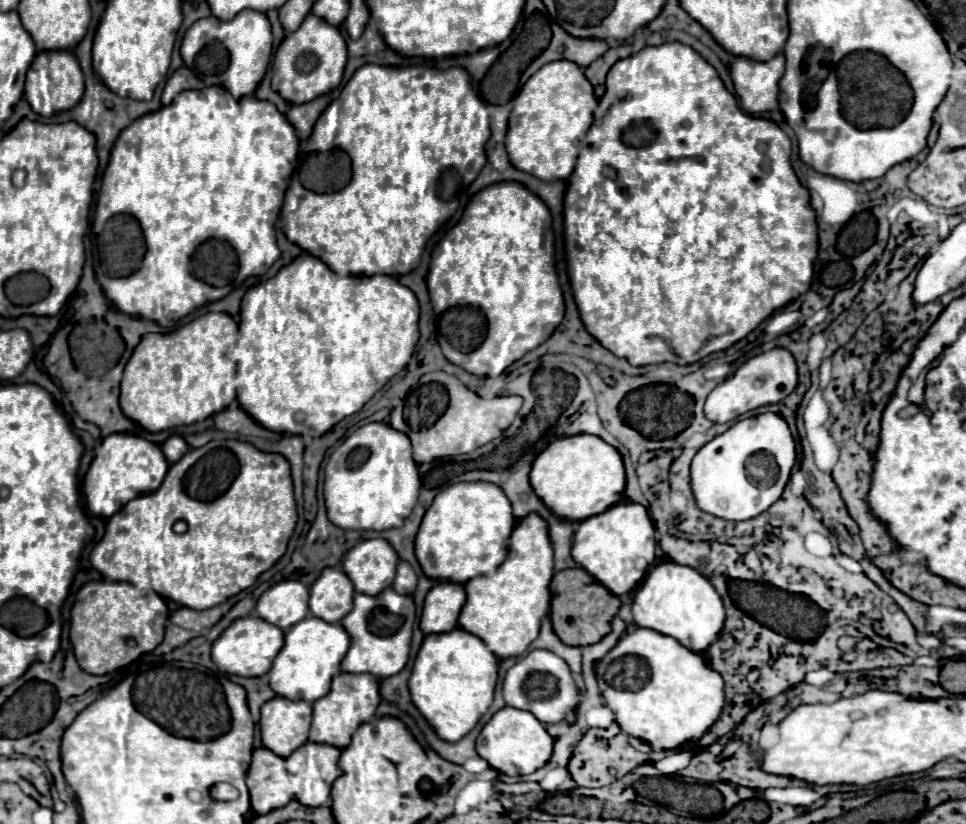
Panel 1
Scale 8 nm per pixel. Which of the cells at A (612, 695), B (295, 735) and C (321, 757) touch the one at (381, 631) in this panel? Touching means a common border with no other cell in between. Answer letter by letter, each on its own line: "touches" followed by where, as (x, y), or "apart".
A: apart
B: apart
C: apart

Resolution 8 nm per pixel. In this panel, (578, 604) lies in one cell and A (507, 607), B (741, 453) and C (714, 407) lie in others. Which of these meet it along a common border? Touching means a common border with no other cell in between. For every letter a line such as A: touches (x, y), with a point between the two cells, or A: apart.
A: touches (551, 593)
B: apart
C: apart

